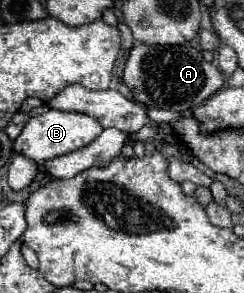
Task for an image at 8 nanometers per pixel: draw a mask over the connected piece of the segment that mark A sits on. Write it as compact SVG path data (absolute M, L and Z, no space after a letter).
M140 42L130 50L122 80L132 90L134 98L148 104L148 108L166 108L180 114L190 114L224 84L222 72L212 62L206 62L198 48L190 44L148 46Z

